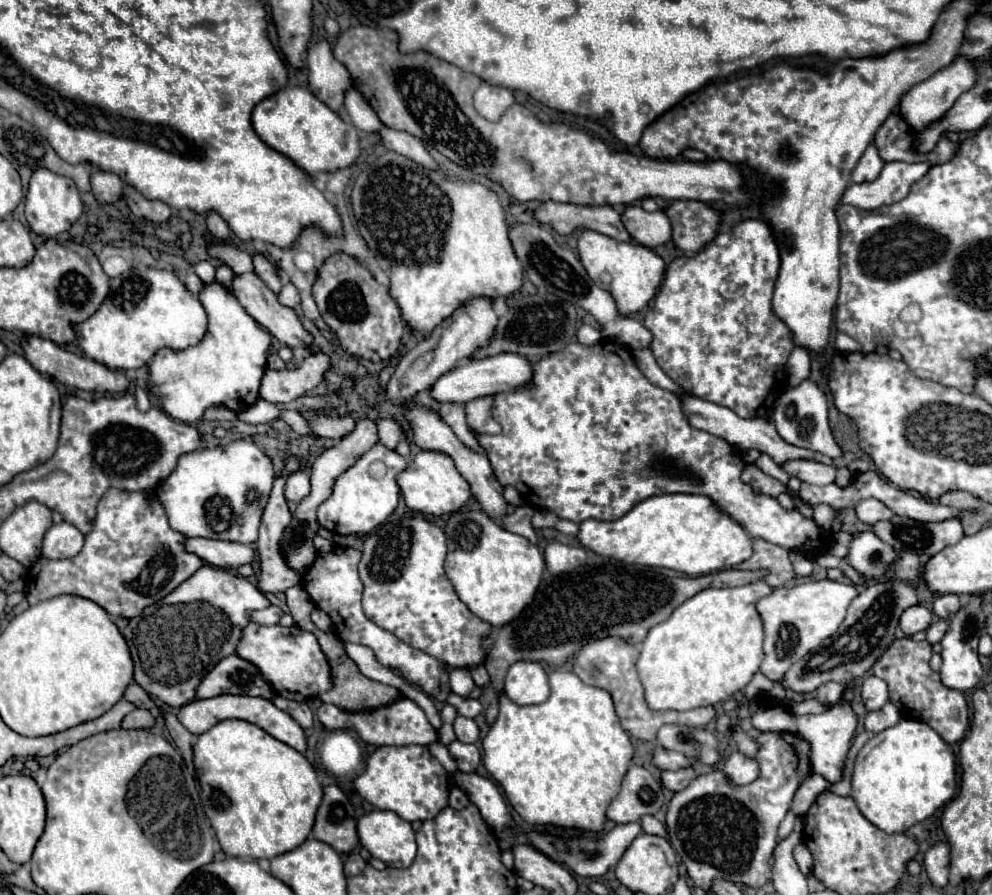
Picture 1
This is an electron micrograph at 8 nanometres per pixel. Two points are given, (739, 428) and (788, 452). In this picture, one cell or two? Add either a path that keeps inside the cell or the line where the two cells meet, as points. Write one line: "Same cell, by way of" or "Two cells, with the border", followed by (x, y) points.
Same cell, by way of (786, 449)

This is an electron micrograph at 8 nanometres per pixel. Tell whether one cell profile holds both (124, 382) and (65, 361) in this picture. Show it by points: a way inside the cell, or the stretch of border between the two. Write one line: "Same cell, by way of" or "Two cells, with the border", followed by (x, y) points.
Same cell, by way of (112, 385), (84, 363)

